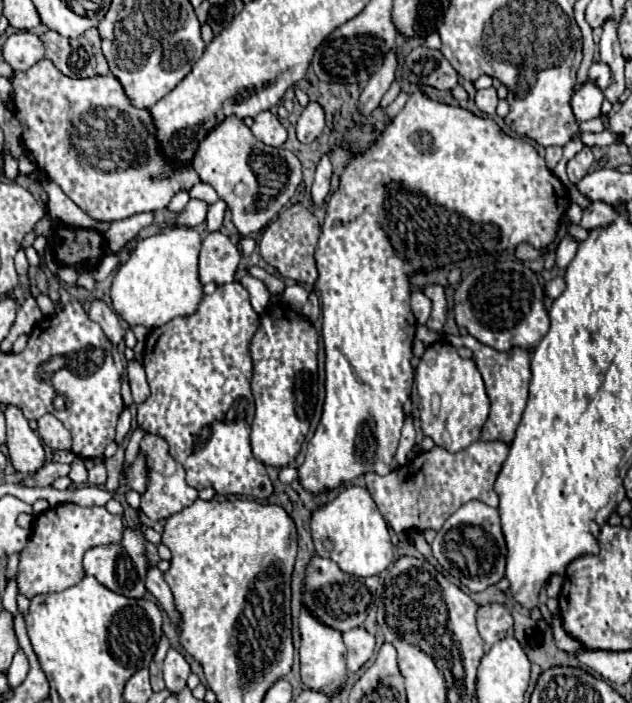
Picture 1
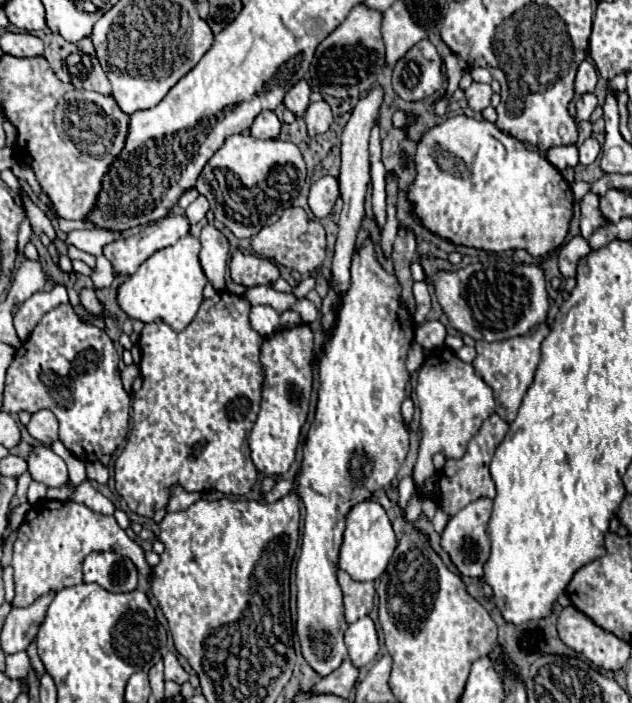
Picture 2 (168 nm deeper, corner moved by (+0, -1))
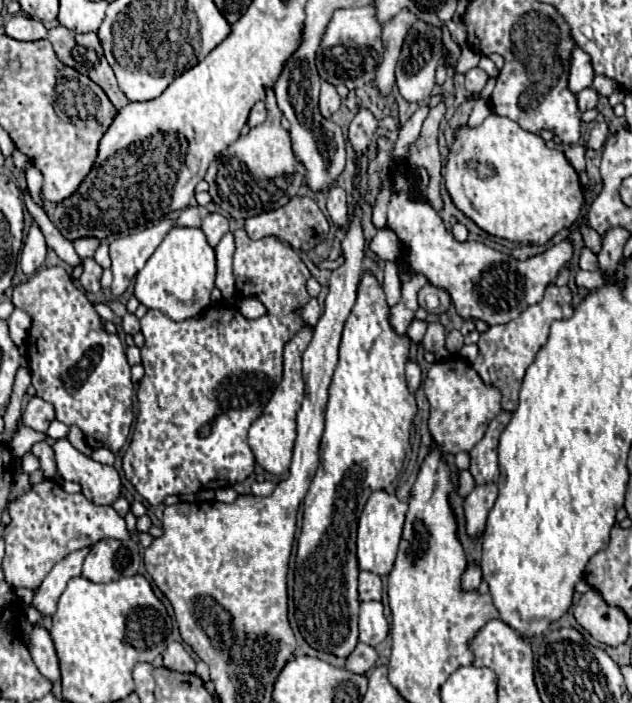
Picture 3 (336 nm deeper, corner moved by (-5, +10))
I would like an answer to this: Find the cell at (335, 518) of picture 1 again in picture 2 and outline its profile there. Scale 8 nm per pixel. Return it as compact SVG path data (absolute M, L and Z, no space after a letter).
M366 500L366 502L356 504L352 512L348 514L338 566L340 570L348 572L354 580L376 580L384 574L394 554L394 548L396 548L396 534L392 530L392 524L384 508L374 500Z

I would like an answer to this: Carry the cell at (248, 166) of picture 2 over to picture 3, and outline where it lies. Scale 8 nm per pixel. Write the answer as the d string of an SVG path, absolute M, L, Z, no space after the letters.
M267 89L267 119L265 123L257 125L255 129L249 129L247 135L241 135L233 145L229 145L225 151L219 153L219 157L209 165L205 181L209 183L209 195L213 197L213 203L229 213L233 219L249 219L259 213L267 213L273 209L283 207L289 199L297 195L301 185L305 183L305 167L301 161L297 161L297 155L293 153L293 143L289 137L289 131L281 127L283 113L277 107L275 93Z

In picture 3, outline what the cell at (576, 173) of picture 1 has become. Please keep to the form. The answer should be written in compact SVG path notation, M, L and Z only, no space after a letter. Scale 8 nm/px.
M597 121L595 125L593 125L593 129L591 129L591 133L589 133L589 141L587 141L587 149L601 149L603 145L605 145L605 141L607 141L607 135L609 135L609 127L607 127L607 123L605 121Z

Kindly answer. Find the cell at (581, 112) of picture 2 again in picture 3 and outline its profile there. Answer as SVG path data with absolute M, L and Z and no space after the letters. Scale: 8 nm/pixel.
M583 89L581 93L577 93L577 101L579 101L579 109L587 111L587 109L595 109L597 105L597 91L595 89Z

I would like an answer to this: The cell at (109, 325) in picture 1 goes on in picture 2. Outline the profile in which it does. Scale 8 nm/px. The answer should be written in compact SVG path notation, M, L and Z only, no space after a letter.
M82 288L82 292L80 292L80 304L82 304L88 312L92 312L92 314L102 314L102 312L104 312L102 304L100 304L98 298L96 298L94 288Z

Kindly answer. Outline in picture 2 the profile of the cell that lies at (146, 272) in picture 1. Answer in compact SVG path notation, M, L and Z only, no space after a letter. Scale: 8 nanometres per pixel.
M192 234L180 238L174 246L154 252L136 270L136 274L128 276L124 284L118 288L120 308L134 320L142 320L142 322L162 320L174 330L184 330L196 316L204 300L202 290L208 282L204 270L200 268L198 252L200 252L200 240L194 238Z

